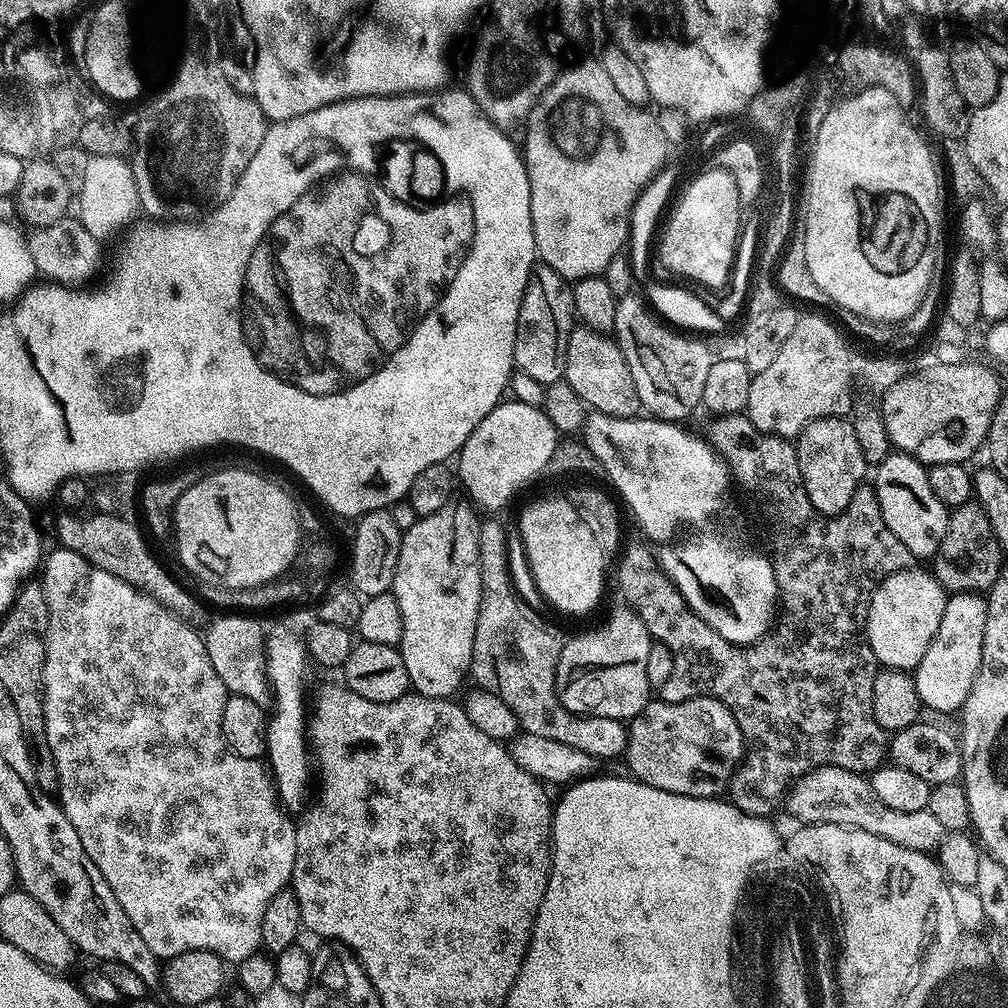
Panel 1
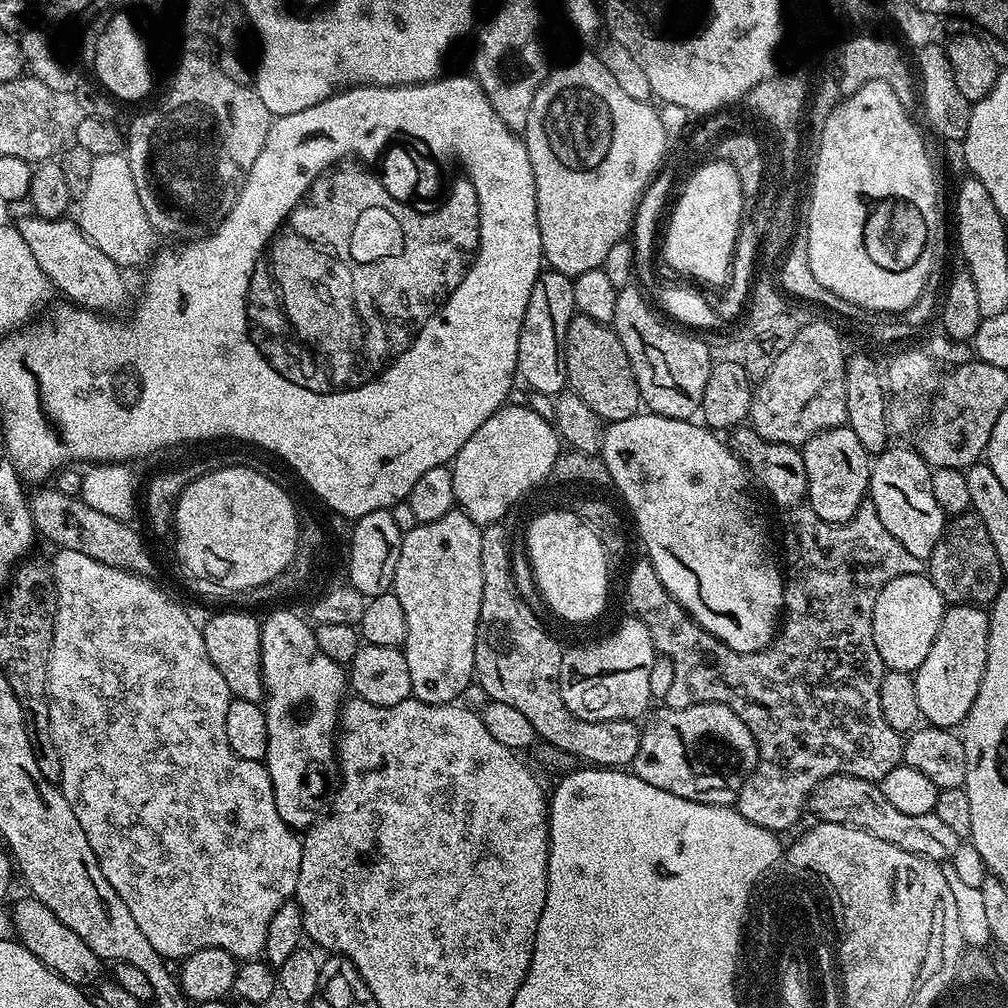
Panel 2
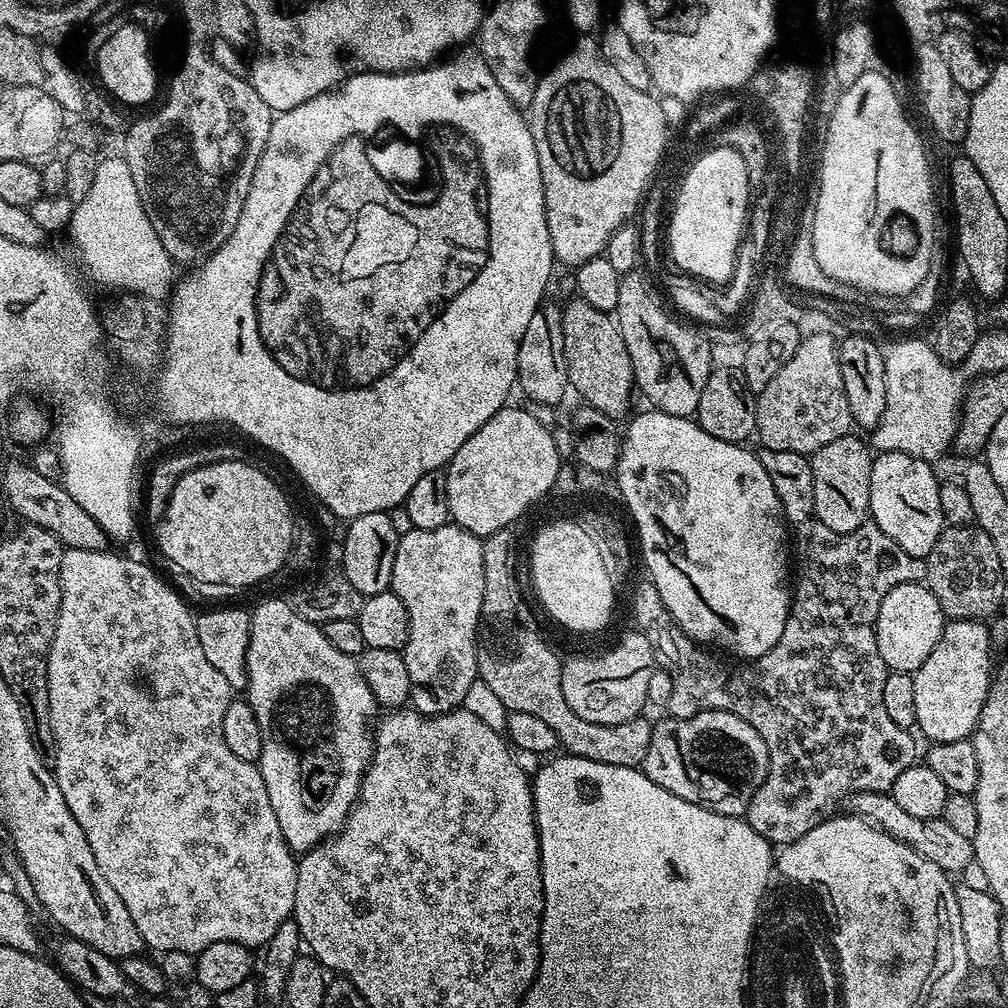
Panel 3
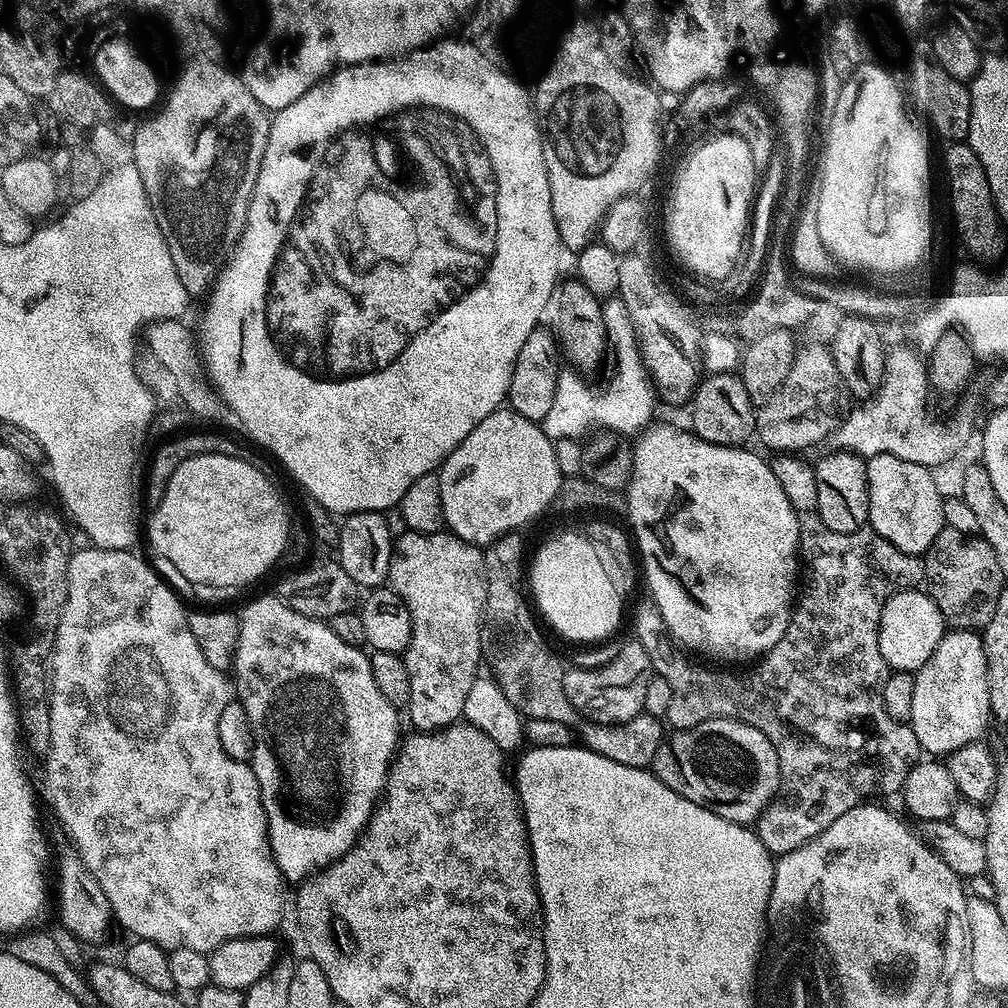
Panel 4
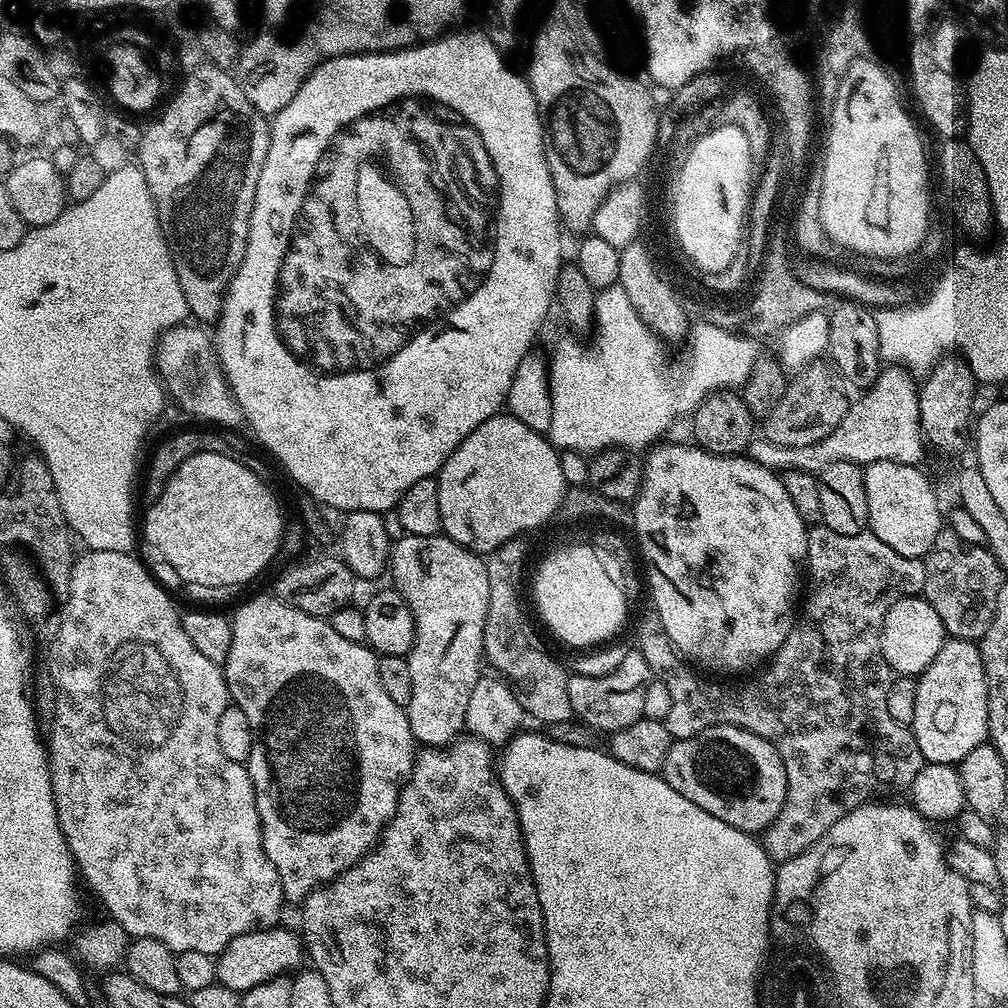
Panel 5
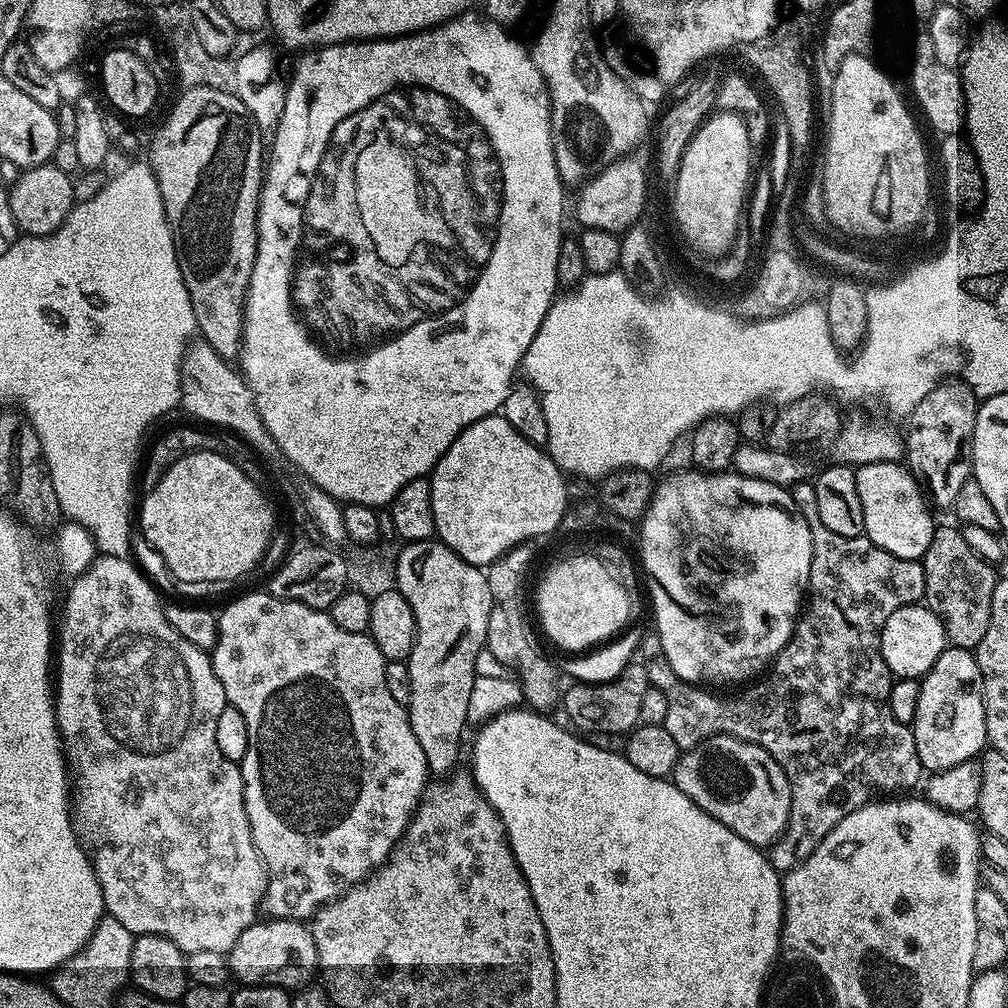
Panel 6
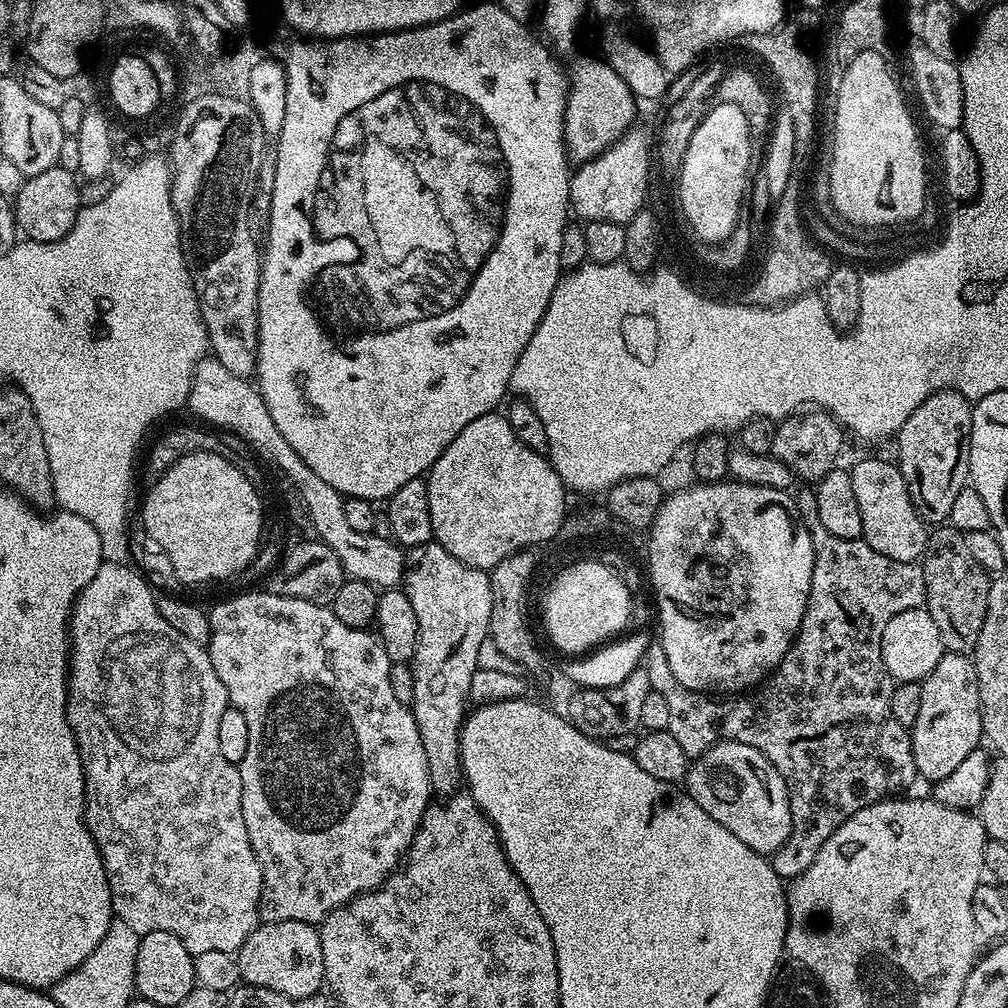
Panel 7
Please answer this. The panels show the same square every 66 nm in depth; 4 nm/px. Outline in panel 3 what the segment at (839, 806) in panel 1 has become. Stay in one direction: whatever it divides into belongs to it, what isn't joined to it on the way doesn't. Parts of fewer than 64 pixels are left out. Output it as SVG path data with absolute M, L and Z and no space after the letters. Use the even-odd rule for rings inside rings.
M854 792L847 797L847 811L853 816L858 816L869 824L875 824L876 827L884 829L886 834L890 834L898 842L910 846L922 858L934 862L944 872L949 874L963 873L967 864L973 863L972 841L968 840L963 834L957 834L950 827L950 822L943 818L931 820L930 818L913 818L907 810L902 810L898 802L894 802L891 794L886 792Z

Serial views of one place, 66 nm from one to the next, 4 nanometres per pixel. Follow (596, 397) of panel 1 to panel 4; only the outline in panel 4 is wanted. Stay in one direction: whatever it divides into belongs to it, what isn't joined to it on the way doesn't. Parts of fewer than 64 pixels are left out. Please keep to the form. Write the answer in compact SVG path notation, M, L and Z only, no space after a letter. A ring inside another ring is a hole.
M571 278L565 282L557 283L556 289L550 294L550 302L546 302L546 310L544 311L542 320L547 327L556 333L556 339L562 349L563 355L573 364L571 367L577 373L592 372L604 360L604 355L609 355L610 339L608 337L608 327L604 321L605 305L602 303L601 297L590 294L590 290L586 290L586 286L579 278Z

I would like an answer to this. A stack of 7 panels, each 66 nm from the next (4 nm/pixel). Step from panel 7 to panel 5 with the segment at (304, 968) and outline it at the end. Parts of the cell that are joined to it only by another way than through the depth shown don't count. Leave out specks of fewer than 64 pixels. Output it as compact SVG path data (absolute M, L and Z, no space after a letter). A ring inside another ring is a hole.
M281 926L261 928L255 932L247 932L234 938L215 957L216 980L222 986L241 994L249 992L254 986L272 980L276 976L283 976L289 970L301 967L302 940L299 935L287 932Z

